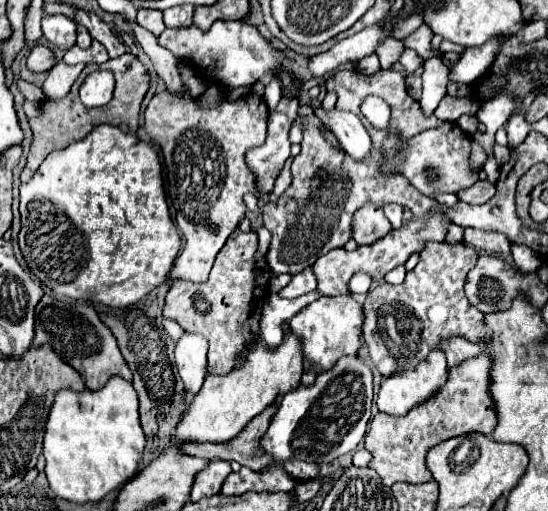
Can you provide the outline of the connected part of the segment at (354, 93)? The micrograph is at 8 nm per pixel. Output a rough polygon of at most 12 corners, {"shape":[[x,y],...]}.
{"shape":[[342,69],[326,89],[336,109],[360,113],[366,95],[390,105],[390,127],[404,137],[442,121],[426,117],[392,69],[364,75]]}

